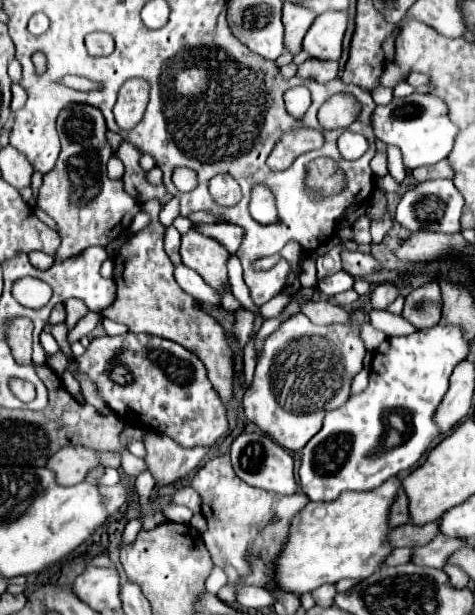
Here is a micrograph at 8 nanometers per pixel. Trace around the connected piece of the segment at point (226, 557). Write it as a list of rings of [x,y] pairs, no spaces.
[[[229,455],[211,459],[205,467],[197,471],[189,487],[193,487],[201,497],[201,511],[207,519],[207,531],[203,533],[203,541],[211,553],[213,563],[221,569],[225,569],[225,563],[233,565],[239,577],[247,577],[251,573],[251,561],[247,559],[249,551],[251,555],[261,557],[269,573],[275,571],[275,559],[287,543],[291,521],[309,503],[303,493],[285,497],[245,485],[245,481],[235,475]]]

